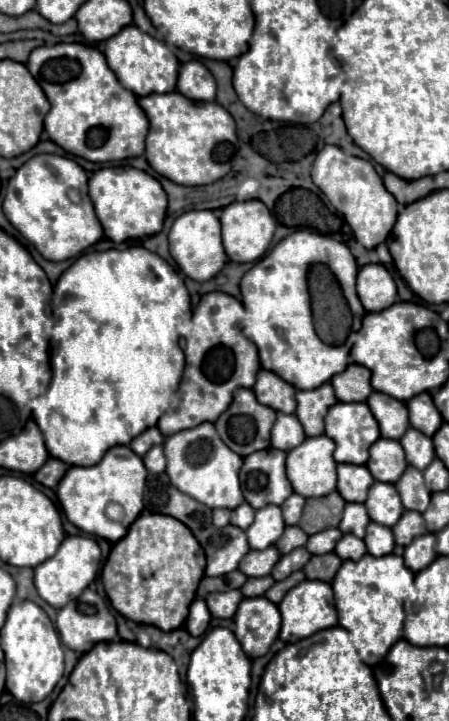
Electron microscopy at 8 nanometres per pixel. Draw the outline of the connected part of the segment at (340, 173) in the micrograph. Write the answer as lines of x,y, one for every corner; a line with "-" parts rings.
325,145
315,157
311,179
325,193
331,205
345,217
355,233
355,239
363,247
373,249
387,239
393,223
397,221
397,201
389,195
389,191
385,191
381,177
367,159
349,155
337,145

